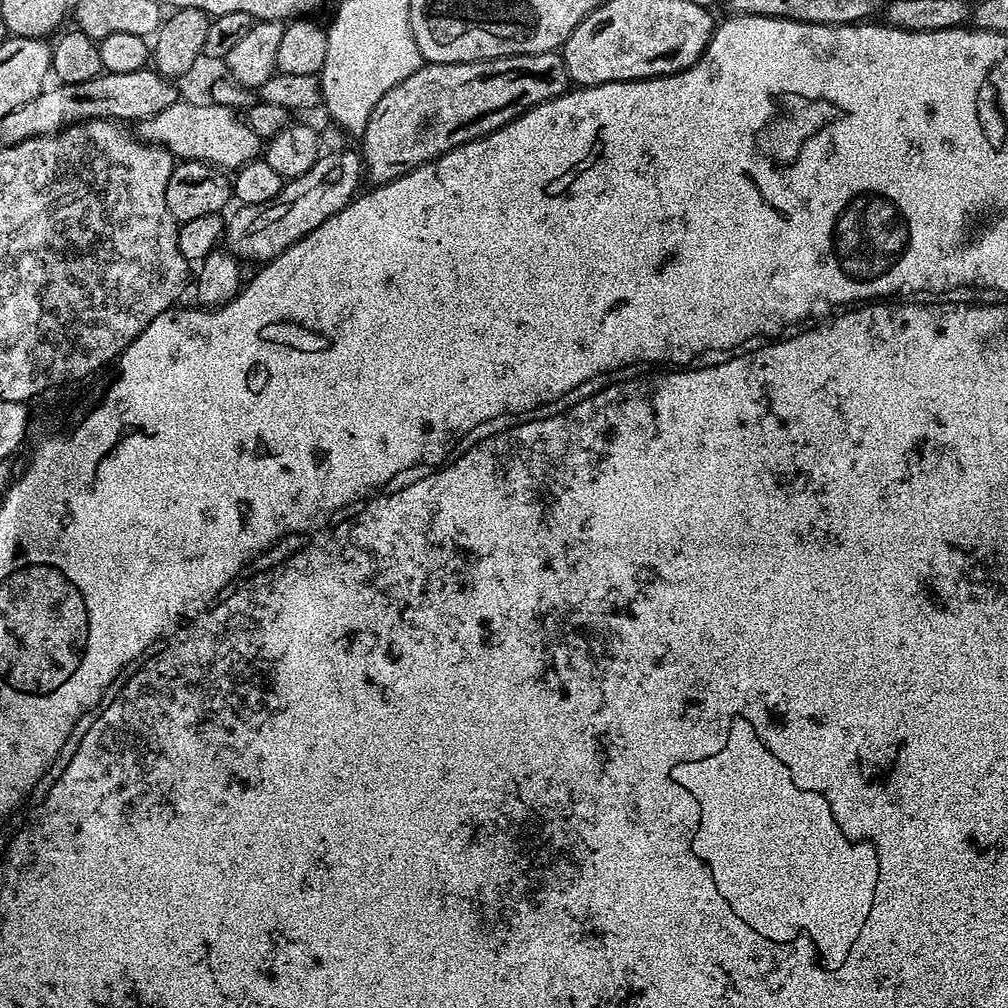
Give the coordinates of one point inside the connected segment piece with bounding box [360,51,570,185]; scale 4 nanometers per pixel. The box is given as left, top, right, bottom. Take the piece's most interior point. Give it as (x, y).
(441, 106)

